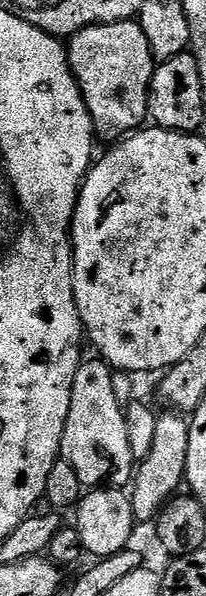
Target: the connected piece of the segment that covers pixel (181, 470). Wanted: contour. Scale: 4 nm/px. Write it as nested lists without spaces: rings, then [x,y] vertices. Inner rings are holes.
[[[160,413],[155,419],[155,431],[151,437],[151,447],[147,457],[138,463],[133,474],[133,481],[129,486],[129,495],[132,510],[135,513],[136,523],[157,519],[159,511],[171,498],[175,497],[177,491],[184,485],[187,476],[187,453],[189,452],[188,423],[183,422],[178,413]]]

